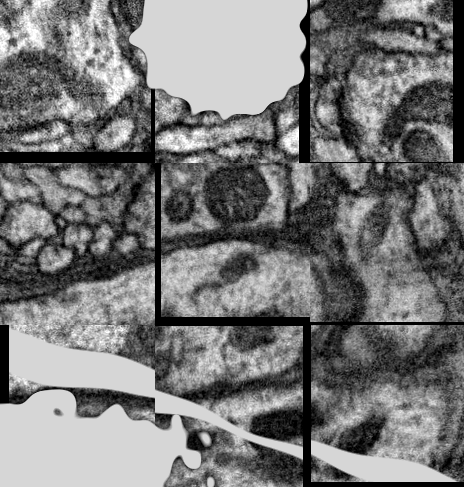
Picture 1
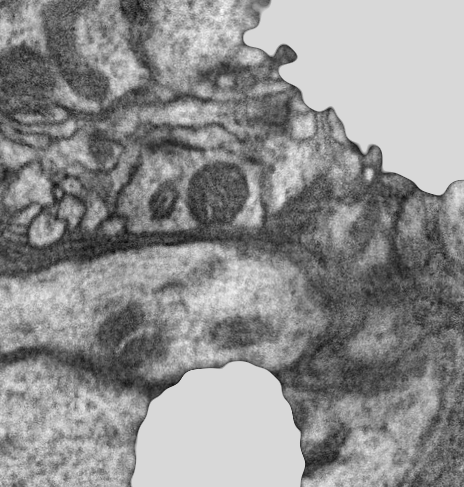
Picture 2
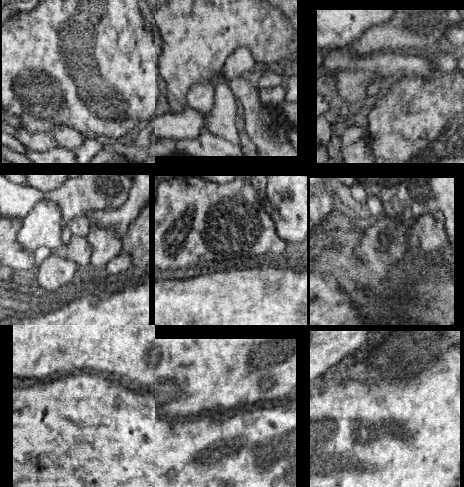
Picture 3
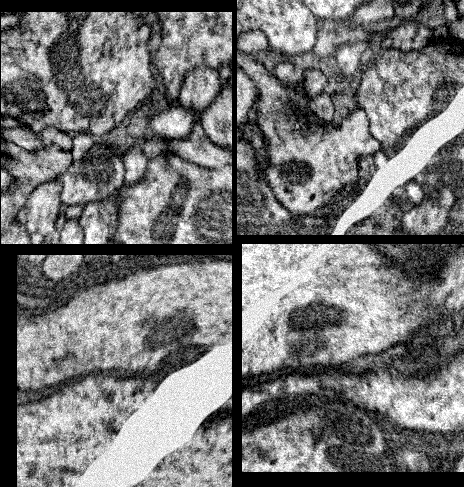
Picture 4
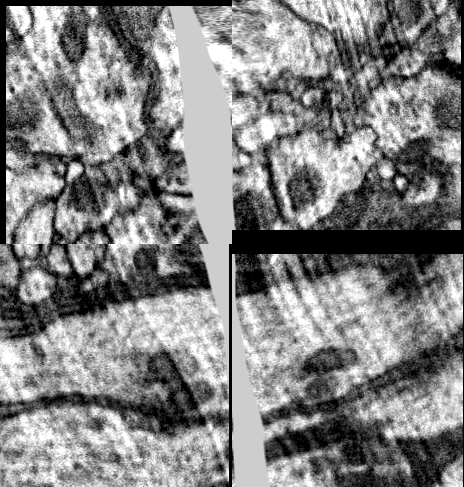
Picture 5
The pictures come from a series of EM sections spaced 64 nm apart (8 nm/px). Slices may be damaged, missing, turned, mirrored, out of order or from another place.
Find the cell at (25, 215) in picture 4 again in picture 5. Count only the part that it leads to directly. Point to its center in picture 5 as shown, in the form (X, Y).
(34, 236)

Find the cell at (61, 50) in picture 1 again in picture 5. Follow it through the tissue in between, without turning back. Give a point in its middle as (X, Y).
(66, 91)

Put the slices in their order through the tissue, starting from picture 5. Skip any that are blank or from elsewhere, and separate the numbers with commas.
5, 4, 3, 2, 1

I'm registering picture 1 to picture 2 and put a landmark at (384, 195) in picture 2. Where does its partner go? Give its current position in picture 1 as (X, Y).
(398, 181)

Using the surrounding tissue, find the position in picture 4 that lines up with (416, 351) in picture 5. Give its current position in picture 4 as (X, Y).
(424, 332)

